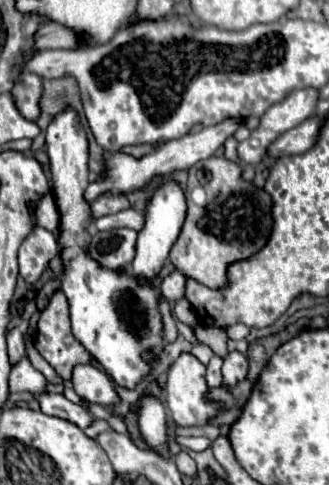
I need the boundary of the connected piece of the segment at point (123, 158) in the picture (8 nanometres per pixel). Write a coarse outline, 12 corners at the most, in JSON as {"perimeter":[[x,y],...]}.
{"perimeter":[[240,118],[166,142],[140,160],[106,156],[108,178],[88,184],[84,200],[144,188],[154,176],[214,156]]}

